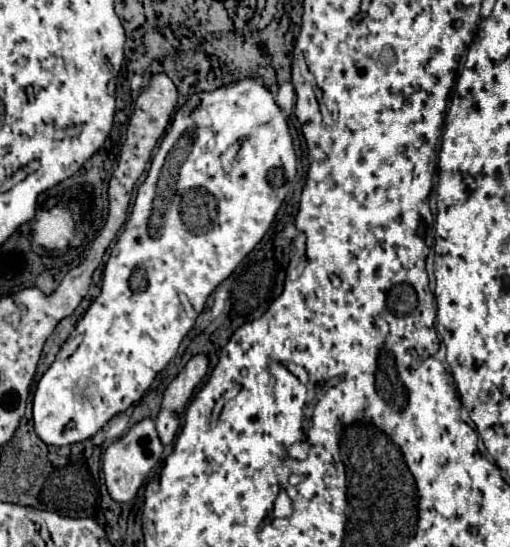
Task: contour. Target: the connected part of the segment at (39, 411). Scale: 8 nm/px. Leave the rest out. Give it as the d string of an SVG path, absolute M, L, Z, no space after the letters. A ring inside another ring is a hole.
M239 79L239 81L233 81L229 85L223 85L223 87L217 87L215 91L201 91L201 93L193 93L181 107L179 111L175 113L165 137L161 139L159 143L159 149L151 161L151 167L147 171L147 179L145 183L137 189L137 199L135 199L135 205L133 205L133 211L129 215L129 221L125 223L125 229L123 233L117 237L115 241L115 247L111 249L111 255L105 263L105 269L103 269L103 283L101 283L101 293L99 297L91 303L91 307L87 309L85 317L77 323L75 331L71 333L71 337L65 341L65 345L59 349L53 365L43 373L43 377L39 379L37 383L37 389L35 389L35 397L33 397L33 423L35 423L35 433L39 435L41 441L45 441L47 445L71 445L71 443L79 443L79 441L85 441L89 437L93 437L113 415L129 409L133 403L137 403L145 391L149 389L149 385L153 383L155 375L165 369L169 365L169 361L177 355L177 349L183 341L183 337L189 333L189 329L193 327L197 315L203 311L205 307L205 301L207 297L215 291L215 287L219 283L223 283L233 271L235 267L245 259L247 253L251 253L255 249L255 245L263 239L263 235L267 233L269 225L273 223L275 215L277 215L277 209L281 207L285 195L289 193L291 189L291 183L297 175L297 155L295 155L295 149L293 149L293 139L291 139L291 133L289 133L289 125L287 125L287 117L285 113L279 109L279 105L275 103L275 97L273 93L261 85L259 81L255 79ZM185 131L193 131L195 135L195 141L191 145L191 153L187 157L187 161L181 165L179 169L179 177L177 177L177 183L175 183L175 193L167 199L159 197L159 175L161 175L161 167L167 159L167 153L173 149L173 145L177 143L177 139L181 137L181 133ZM181 209L189 209L189 229L197 229L197 233L189 231L187 225L183 223L183 215L181 215ZM141 267L141 271L145 273L145 281L143 281L143 287L139 289L133 289L131 285L131 279L133 279L133 273Z

